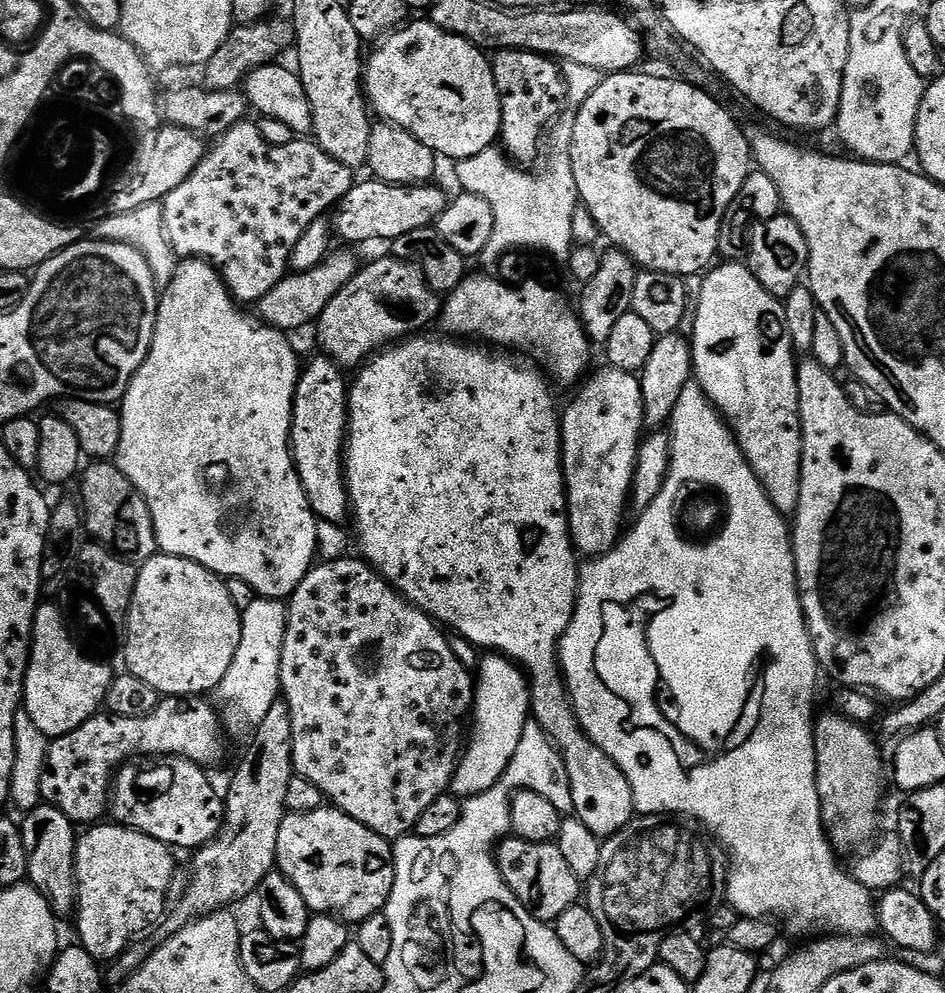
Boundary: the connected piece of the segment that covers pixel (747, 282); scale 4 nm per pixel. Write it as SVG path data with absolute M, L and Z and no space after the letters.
M744 262L717 263L703 280L704 285L700 288L700 297L697 300L695 297L694 315L691 317L690 343L695 383L700 385L732 429L746 462L766 490L772 505L782 514L795 513L800 497L802 426L796 381L798 356L793 351L787 326L784 325L783 303L764 289Z

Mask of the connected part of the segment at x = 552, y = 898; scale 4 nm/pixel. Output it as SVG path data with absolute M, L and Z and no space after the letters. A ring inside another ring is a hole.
M505 838L500 841L494 855L504 885L535 920L551 925L581 899L582 881L570 870L556 842L531 844L525 840Z

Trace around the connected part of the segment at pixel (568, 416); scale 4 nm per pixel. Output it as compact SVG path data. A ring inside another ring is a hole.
M604 366L604 369L573 398L568 404L568 409L563 409L562 419L560 421L560 450L564 461L564 490L568 497L568 530L572 533L572 543L577 553L583 554L588 558L599 558L605 552L612 551L616 547L622 536L622 529L625 527L626 509L628 507L628 490L632 485L632 475L636 469L636 455L640 449L640 441L644 427L644 407L642 406L642 390L640 389L640 381L631 372L623 372L611 366Z

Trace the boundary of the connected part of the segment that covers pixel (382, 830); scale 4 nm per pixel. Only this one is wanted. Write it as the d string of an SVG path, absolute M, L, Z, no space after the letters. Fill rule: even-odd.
M350 559L317 563L304 575L302 582L287 601L288 625L282 642L280 690L282 699L290 710L292 766L295 775L306 778L314 782L314 786L318 786L318 790L331 807L339 808L350 818L362 822L362 826L374 830L374 834L384 837L389 842L395 842L415 829L418 818L422 818L430 802L434 802L449 791L452 775L456 772L457 763L462 755L462 741L466 736L466 721L470 716L474 695L474 680L469 669L464 668L459 660L454 658L448 645L448 636L441 631L431 616L408 603L363 559Z

